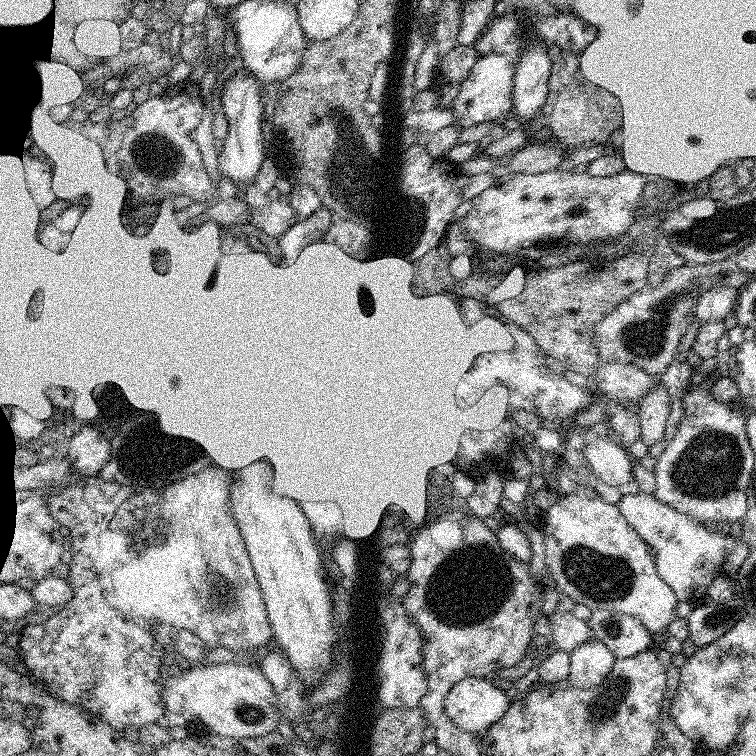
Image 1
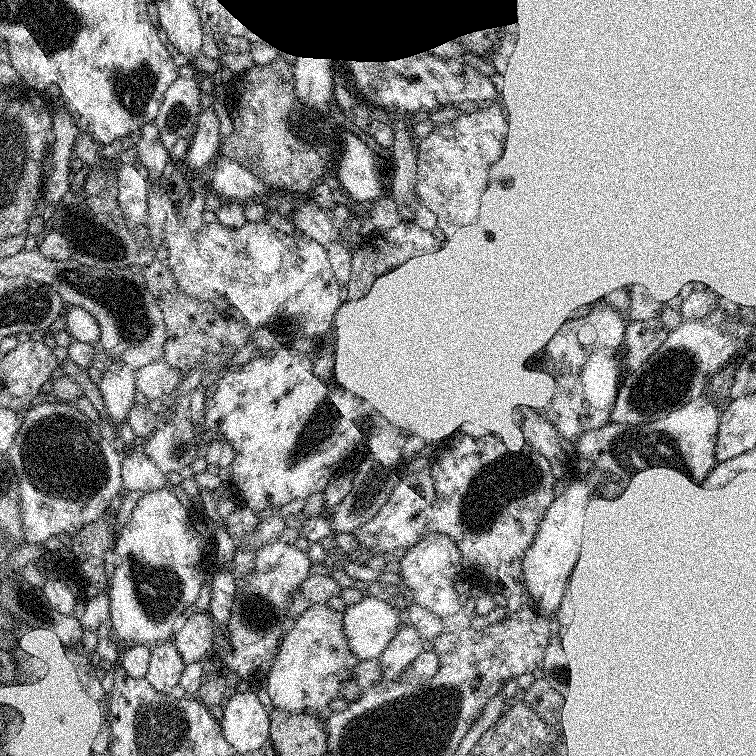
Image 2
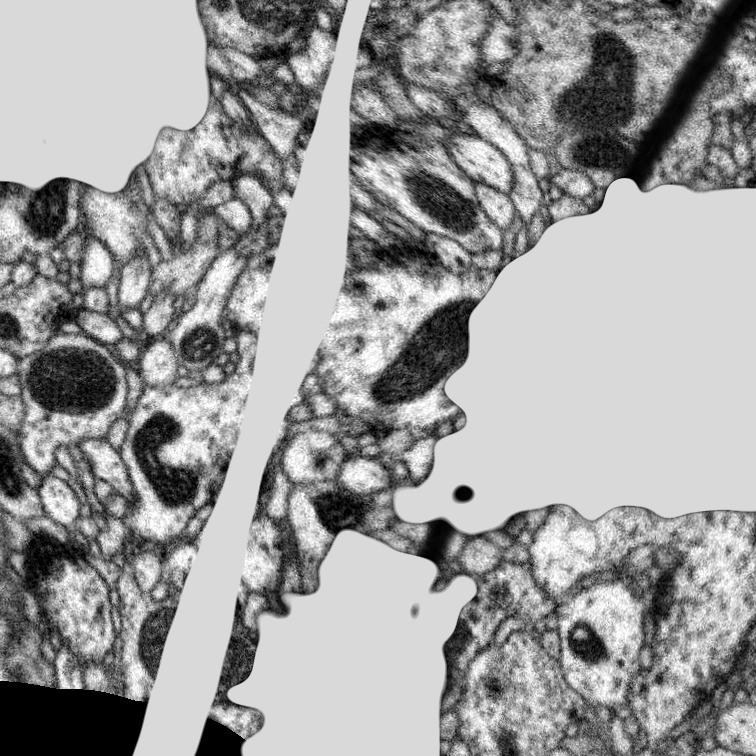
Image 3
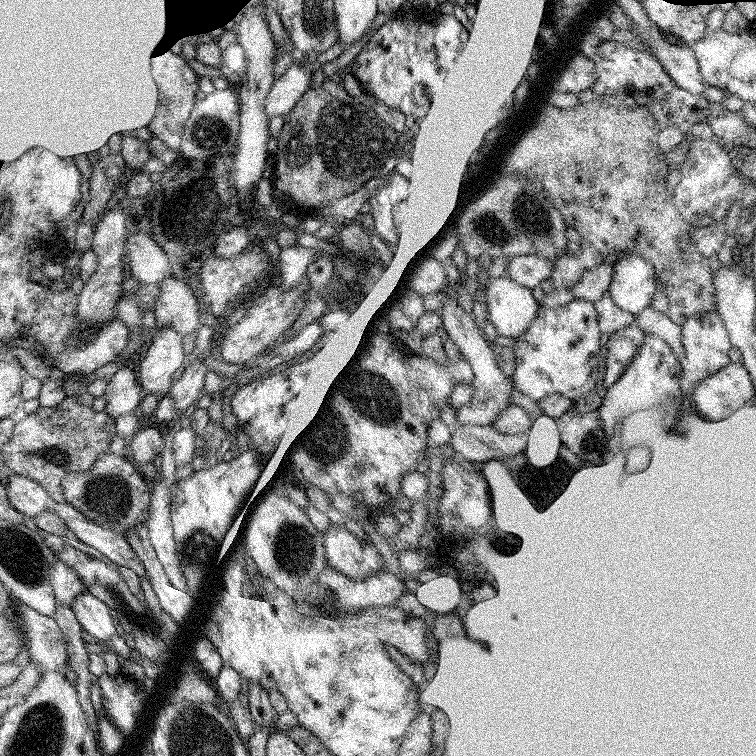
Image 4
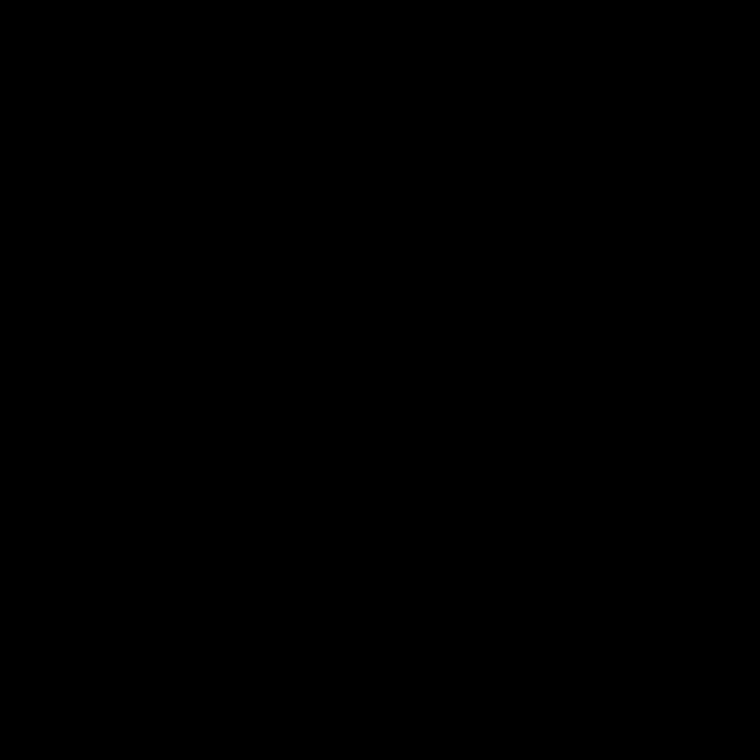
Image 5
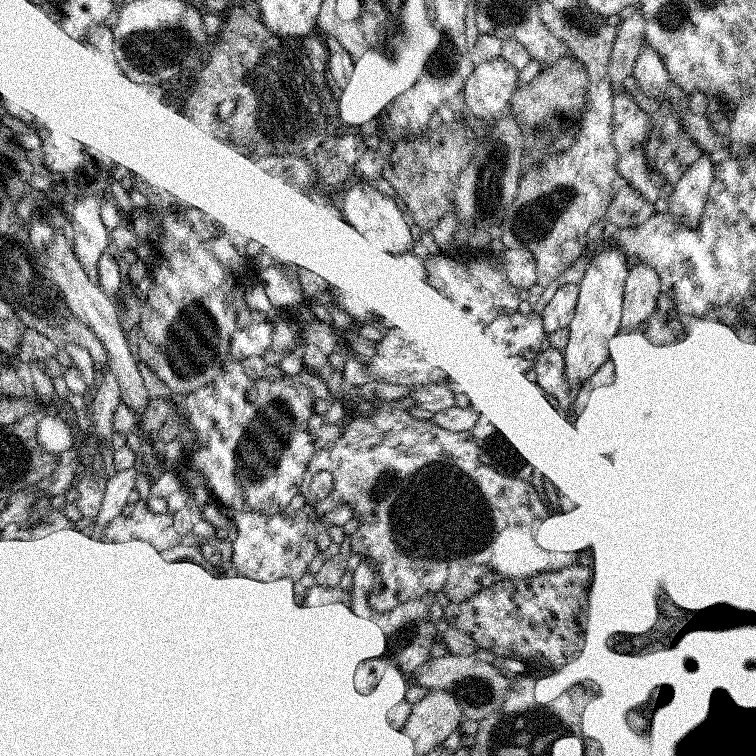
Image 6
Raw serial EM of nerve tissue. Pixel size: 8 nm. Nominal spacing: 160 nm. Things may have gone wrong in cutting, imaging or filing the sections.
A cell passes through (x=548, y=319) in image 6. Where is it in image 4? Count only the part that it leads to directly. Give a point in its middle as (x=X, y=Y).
(x=631, y=285)

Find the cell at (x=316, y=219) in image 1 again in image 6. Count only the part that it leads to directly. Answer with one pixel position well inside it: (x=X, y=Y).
(x=511, y=336)

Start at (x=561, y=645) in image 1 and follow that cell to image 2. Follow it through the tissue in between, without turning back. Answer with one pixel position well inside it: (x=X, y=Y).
(x=197, y=636)

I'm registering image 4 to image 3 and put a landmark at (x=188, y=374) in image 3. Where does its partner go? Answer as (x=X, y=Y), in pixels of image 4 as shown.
(x=199, y=475)

